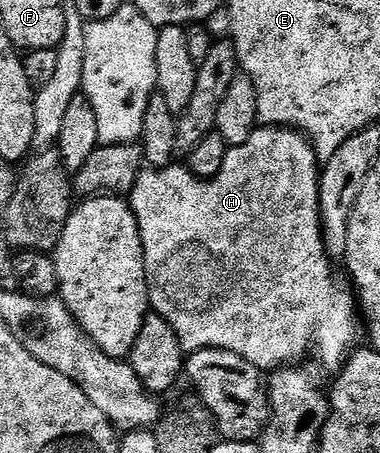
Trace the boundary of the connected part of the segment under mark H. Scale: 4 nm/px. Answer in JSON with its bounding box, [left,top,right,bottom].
[130,125,362,373]

